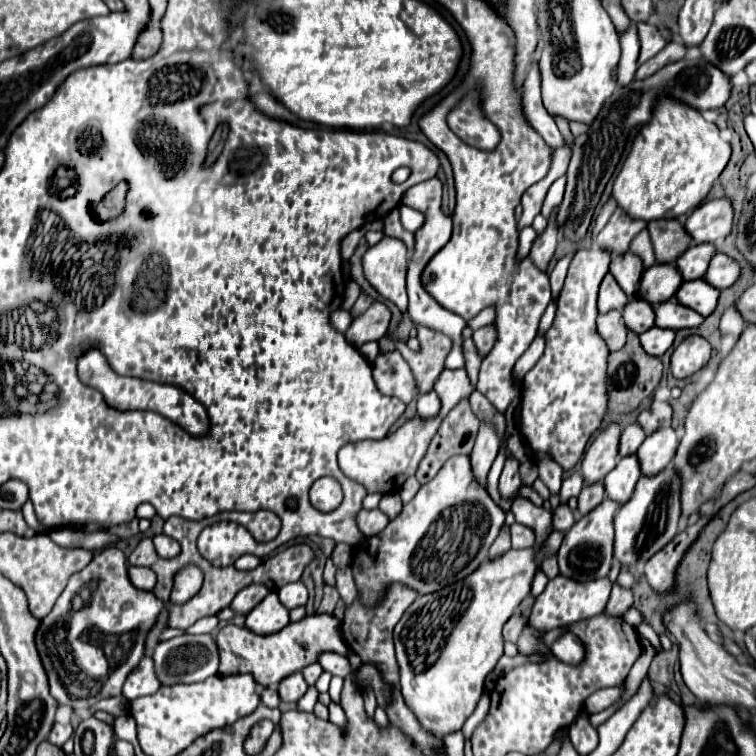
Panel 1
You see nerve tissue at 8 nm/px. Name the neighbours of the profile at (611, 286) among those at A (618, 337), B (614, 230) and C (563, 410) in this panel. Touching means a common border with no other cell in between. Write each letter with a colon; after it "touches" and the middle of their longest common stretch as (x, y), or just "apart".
A: touches (609, 311)
B: apart
C: touches (597, 293)

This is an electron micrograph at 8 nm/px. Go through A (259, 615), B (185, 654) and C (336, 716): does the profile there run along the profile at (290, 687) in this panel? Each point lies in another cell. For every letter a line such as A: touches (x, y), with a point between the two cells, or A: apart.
A: apart
B: apart
C: apart

